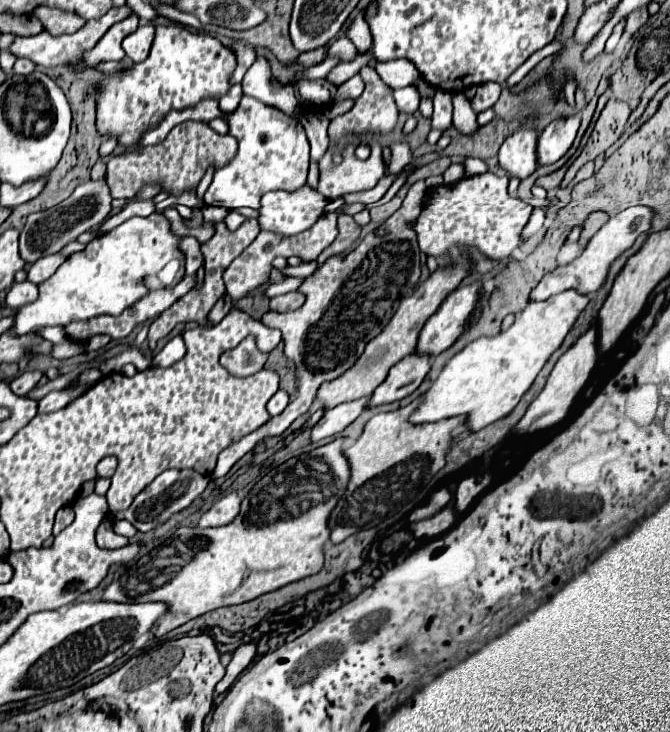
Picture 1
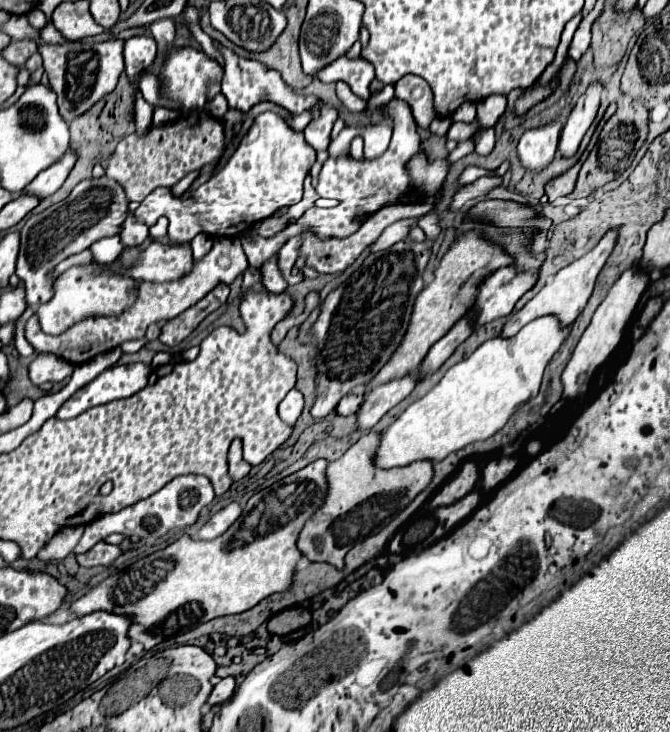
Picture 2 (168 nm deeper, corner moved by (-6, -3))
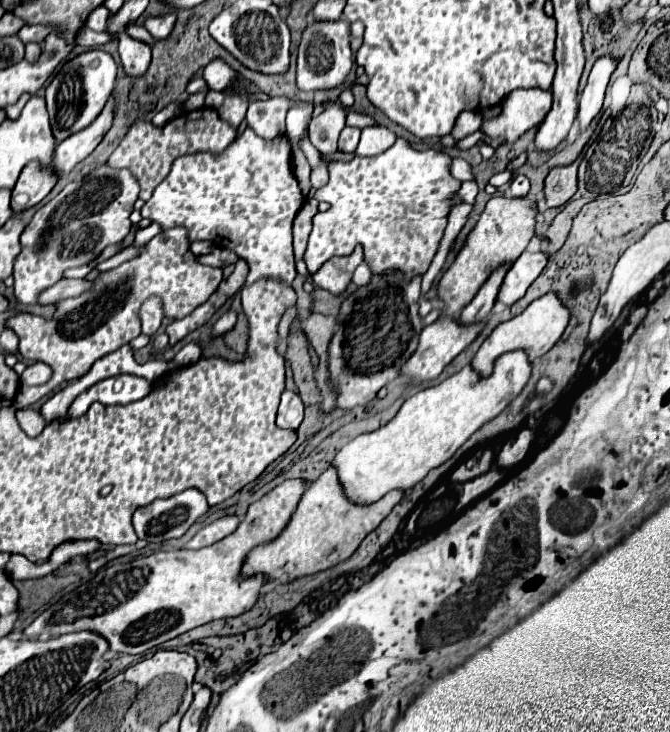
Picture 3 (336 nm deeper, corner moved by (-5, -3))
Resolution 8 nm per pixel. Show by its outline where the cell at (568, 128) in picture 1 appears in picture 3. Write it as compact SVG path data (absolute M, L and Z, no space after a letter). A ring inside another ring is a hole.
M603 55L595 61L589 81L579 99L577 121L581 125L581 131L585 131L589 127L589 123L593 121L593 117L601 111L601 105L605 99L605 89L607 89L609 77L615 71L615 67L617 67L617 57L613 57L613 55Z

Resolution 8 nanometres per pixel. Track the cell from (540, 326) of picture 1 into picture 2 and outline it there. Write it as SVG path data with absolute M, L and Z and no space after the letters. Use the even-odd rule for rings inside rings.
M544 315L524 325L514 337L494 337L470 357L446 371L442 381L422 399L414 401L384 433L378 447L378 467L408 465L418 459L440 461L446 455L498 433L516 409L540 389L542 373L552 355L570 335L570 325Z

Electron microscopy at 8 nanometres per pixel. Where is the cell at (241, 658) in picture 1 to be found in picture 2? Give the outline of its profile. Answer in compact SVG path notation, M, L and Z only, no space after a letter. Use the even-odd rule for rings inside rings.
M224 677L214 685L214 691L208 697L208 705L216 705L216 703L224 703L228 701L236 691L236 679L234 677Z

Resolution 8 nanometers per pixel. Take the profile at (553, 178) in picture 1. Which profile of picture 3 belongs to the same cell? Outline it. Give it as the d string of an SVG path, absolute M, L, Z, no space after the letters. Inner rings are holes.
M579 159L565 167L555 167L545 179L545 199L547 207L565 205L577 191L577 167Z

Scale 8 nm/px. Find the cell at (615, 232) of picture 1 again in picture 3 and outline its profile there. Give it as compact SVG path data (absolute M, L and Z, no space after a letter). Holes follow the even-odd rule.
M547 293L545 297L539 297L537 301L533 301L521 315L513 317L511 321L501 323L481 345L481 349L477 351L477 355L471 361L471 367L481 375L481 377L489 377L493 371L493 363L509 351L517 351L523 349L527 353L527 359L531 363L535 363L535 359L543 357L561 337L561 333L565 331L565 325L569 323L569 311L565 309L565 305L561 305L561 301L557 301L557 297L553 297L553 293Z

